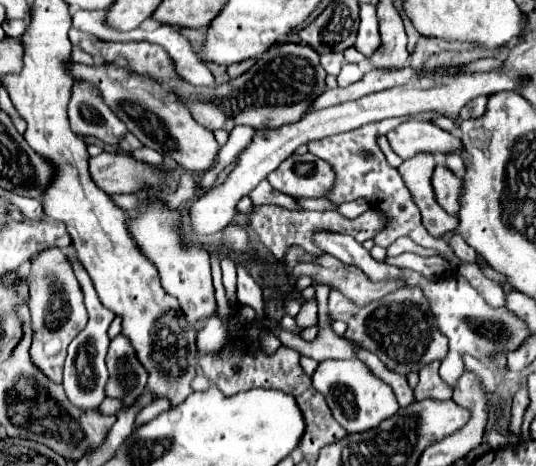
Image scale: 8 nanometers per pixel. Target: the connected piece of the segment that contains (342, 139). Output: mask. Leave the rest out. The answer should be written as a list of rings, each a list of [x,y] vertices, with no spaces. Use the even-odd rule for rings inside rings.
[[[389,118],[389,120],[383,120],[383,122],[375,122],[375,124],[367,124],[367,126],[361,126],[361,128],[355,128],[355,130],[349,130],[349,132],[343,132],[343,134],[337,134],[337,136],[327,136],[327,138],[321,138],[321,140],[315,140],[315,142],[307,142],[309,146],[309,152],[327,160],[335,174],[337,174],[337,182],[333,186],[333,190],[327,194],[329,200],[333,200],[335,204],[343,204],[343,202],[349,202],[349,200],[357,200],[357,198],[367,198],[371,208],[375,210],[381,210],[385,212],[391,220],[389,224],[383,228],[383,232],[379,232],[375,236],[375,244],[377,246],[383,246],[387,248],[391,242],[395,242],[399,236],[409,236],[411,240],[415,240],[417,244],[425,246],[425,248],[435,248],[439,250],[439,254],[443,258],[449,260],[449,264],[459,272],[463,274],[477,290],[481,290],[481,294],[485,296],[485,300],[491,304],[491,306],[505,306],[505,298],[503,298],[503,290],[491,282],[489,278],[483,276],[483,272],[479,270],[479,266],[475,262],[461,262],[449,248],[449,244],[441,242],[441,240],[435,240],[427,230],[425,226],[421,224],[421,214],[419,214],[419,208],[415,206],[415,202],[411,200],[411,194],[409,190],[405,188],[403,180],[401,180],[401,174],[387,166],[387,160],[381,152],[381,148],[377,146],[377,134],[387,134],[389,130],[393,130],[395,126],[399,126],[403,120],[407,118]]]

